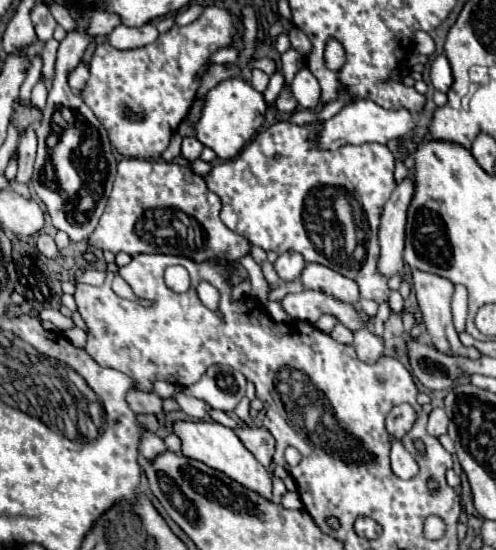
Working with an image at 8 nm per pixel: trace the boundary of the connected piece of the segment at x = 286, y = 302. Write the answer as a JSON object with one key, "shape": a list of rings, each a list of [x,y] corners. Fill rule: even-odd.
{"shape":[[[305,289],[301,293],[289,293],[281,299],[281,307],[293,321],[307,321],[315,325],[315,321],[323,313],[331,313],[351,331],[357,331],[363,327],[363,321],[359,319],[357,311],[349,303],[343,303],[335,297],[327,297],[321,291]]]}

